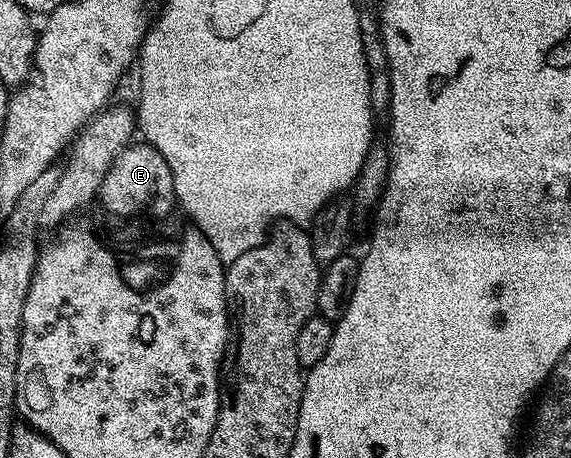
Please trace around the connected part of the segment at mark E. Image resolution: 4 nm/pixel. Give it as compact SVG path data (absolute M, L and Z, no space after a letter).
M146 142L128 143L115 156L103 179L101 189L102 207L116 209L127 217L129 210L145 210L148 217L154 218L158 212L167 212L177 204L175 179L169 170L169 162L160 152Z

